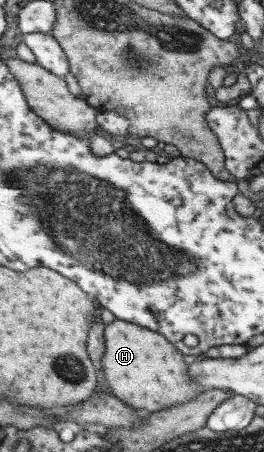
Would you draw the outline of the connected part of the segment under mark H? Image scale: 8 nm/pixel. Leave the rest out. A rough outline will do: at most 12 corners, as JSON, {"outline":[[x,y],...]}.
{"outline":[[104,324],[99,366],[114,397],[148,413],[204,391],[159,333]]}

